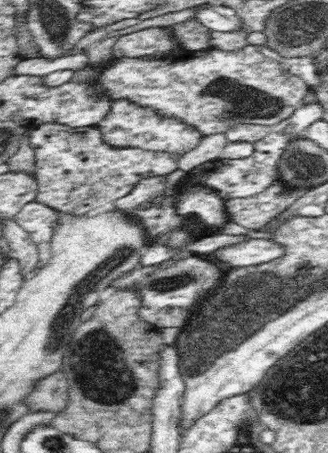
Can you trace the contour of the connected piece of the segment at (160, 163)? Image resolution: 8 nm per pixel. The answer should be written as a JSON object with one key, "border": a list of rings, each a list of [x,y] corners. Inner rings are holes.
{"border":[[[44,122],[38,128],[28,128],[28,146],[34,150],[34,178],[38,180],[36,202],[46,204],[60,214],[86,214],[90,206],[92,216],[110,212],[116,200],[132,192],[134,184],[144,176],[168,176],[178,170],[182,154],[158,152],[144,148],[112,146],[104,140],[102,128],[70,128],[58,122]],[[92,194],[92,204],[88,198]]]}

